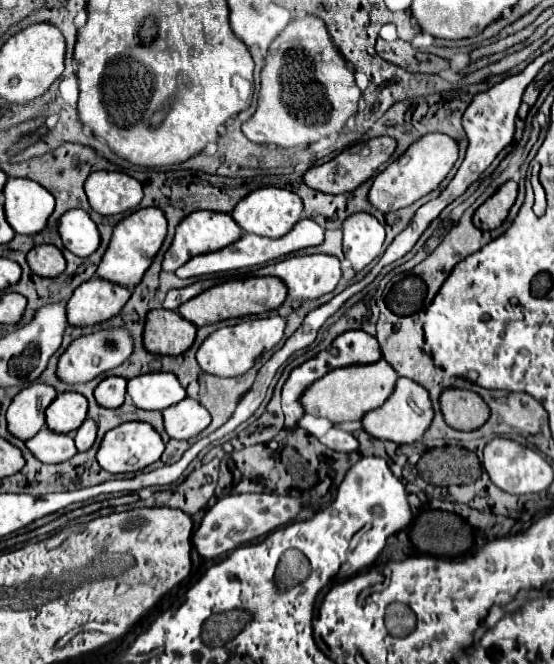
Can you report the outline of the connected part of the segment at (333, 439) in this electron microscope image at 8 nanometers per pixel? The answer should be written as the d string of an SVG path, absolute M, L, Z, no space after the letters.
M331 427L319 441L323 445L327 445L329 449L333 449L333 451L345 451L345 453L355 451L359 447L357 439L351 433L345 433L345 431L337 429L337 427Z

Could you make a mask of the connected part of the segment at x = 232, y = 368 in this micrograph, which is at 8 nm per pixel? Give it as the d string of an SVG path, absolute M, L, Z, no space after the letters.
M279 315L245 321L233 327L221 327L201 343L197 351L197 363L205 373L217 377L239 377L255 365L255 359L263 351L273 349L283 339L283 329L285 329L285 319Z

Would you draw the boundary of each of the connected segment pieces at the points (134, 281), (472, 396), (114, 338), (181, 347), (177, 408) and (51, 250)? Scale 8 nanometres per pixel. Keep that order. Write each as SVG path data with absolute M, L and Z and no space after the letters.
M147 207L147 209L139 209L139 211L131 213L115 227L111 243L109 243L95 275L105 281L111 281L115 285L123 285L127 289L137 287L141 283L145 271L151 267L157 251L161 249L165 235L167 235L167 221L165 221L163 211L155 211L153 207Z
M465 389L443 391L441 411L445 415L447 425L459 431L475 431L485 425L491 415L489 405L477 393Z
M103 329L91 335L83 335L79 339L75 339L67 351L59 357L57 363L57 377L63 383L87 383L91 379L95 379L97 375L117 367L119 363L123 363L133 351L133 341L129 331L123 329Z
M153 309L147 313L143 347L153 355L181 355L195 341L197 327L177 311Z
M189 397L173 407L167 407L163 411L163 419L165 431L173 439L191 439L211 423L209 411L199 401Z
M37 245L27 253L31 271L39 277L59 277L65 271L65 257L55 245Z

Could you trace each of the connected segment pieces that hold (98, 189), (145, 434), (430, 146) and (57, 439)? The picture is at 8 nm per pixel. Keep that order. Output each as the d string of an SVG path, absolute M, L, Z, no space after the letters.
M97 171L89 175L85 193L93 211L101 215L117 215L135 209L143 199L139 181L119 171Z
M123 423L105 433L97 461L105 471L133 473L159 461L163 449L159 433L149 423Z
M443 133L423 135L419 143L413 143L397 161L393 161L385 171L381 171L369 189L369 203L381 213L391 213L413 205L423 195L437 189L437 185L447 177L451 167L459 157L459 143Z
M43 427L35 437L31 437L27 443L29 451L43 463L63 463L71 459L77 449L71 439L71 435L53 433L47 427Z

